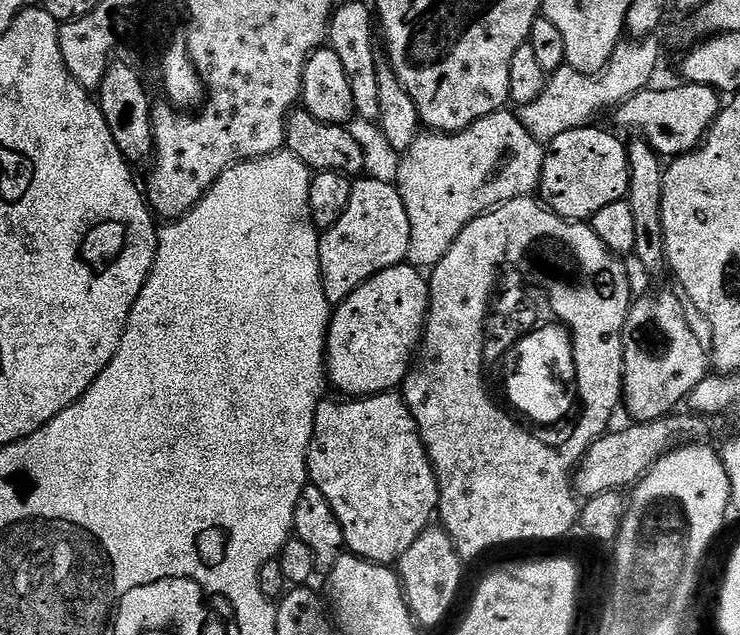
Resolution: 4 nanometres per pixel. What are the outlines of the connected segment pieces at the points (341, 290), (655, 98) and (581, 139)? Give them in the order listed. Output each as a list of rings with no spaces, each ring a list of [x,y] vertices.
[[[371,178],[357,179],[352,185],[346,214],[320,237],[322,290],[326,290],[329,304],[340,304],[354,294],[362,282],[374,278],[374,274],[405,263],[409,250],[410,218],[399,188]]]
[[[687,82],[681,85],[681,88],[653,87],[639,92],[619,105],[614,112],[622,127],[629,128],[632,134],[647,140],[648,145],[664,158],[683,156],[698,148],[722,107],[721,93],[715,88]]]
[[[596,127],[571,128],[566,134],[558,134],[558,138],[554,138],[551,144],[547,145],[538,196],[544,207],[558,213],[564,220],[591,221],[592,216],[602,210],[602,206],[610,206],[610,202],[618,202],[628,195],[630,166],[625,141],[620,141],[612,132],[603,132]]]

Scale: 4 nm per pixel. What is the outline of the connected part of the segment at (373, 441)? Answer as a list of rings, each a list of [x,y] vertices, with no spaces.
[[[395,391],[379,396],[352,398],[348,404],[321,399],[314,418],[314,434],[308,447],[308,478],[311,487],[326,494],[342,526],[345,549],[372,564],[395,565],[414,546],[414,538],[433,523],[440,507],[440,487],[420,431],[403,395]]]

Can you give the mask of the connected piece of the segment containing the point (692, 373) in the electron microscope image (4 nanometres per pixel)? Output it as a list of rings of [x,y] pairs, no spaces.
[[[660,292],[657,296],[644,296],[635,301],[628,309],[628,321],[624,327],[624,390],[622,404],[632,415],[633,421],[645,424],[651,420],[663,420],[675,413],[679,404],[683,405],[688,395],[710,374],[710,352],[696,337],[694,329],[688,325],[688,316],[684,313],[686,304],[679,295],[672,292]]]

